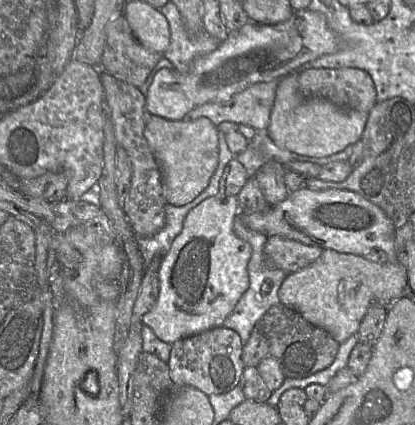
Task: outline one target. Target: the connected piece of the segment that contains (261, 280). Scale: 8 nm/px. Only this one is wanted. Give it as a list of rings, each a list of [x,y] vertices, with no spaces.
[[[239,214],[235,217],[233,231],[235,235],[250,244],[252,255],[248,262],[248,274],[250,285],[246,292],[241,296],[231,314],[225,319],[223,326],[237,332],[245,345],[251,336],[255,324],[261,319],[266,311],[280,303],[279,289],[287,274],[278,268],[270,267],[264,258],[264,246],[268,240],[265,234],[249,229],[244,221],[244,216]]]

